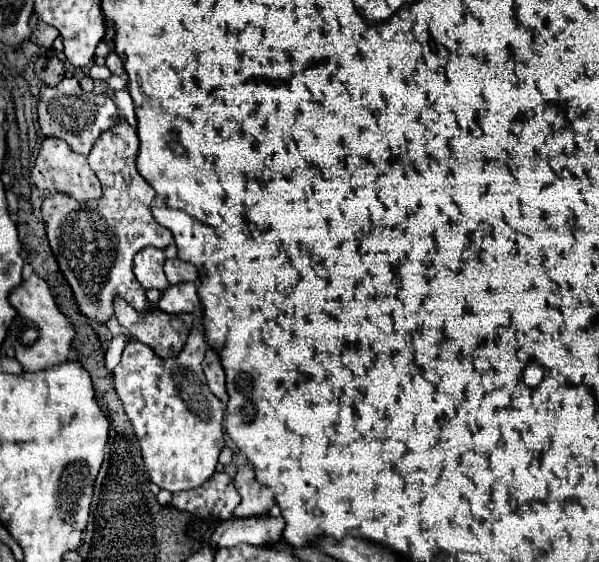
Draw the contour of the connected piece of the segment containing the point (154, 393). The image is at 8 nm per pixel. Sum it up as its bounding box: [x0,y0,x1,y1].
[113,327,225,493]

